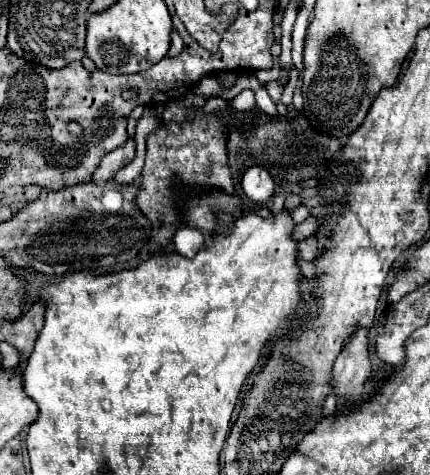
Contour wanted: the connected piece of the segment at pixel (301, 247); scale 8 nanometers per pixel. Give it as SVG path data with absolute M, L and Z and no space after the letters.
M309 236L309 238L305 238L305 240L301 240L297 244L297 256L299 258L313 262L315 260L315 254L317 254L317 240L313 236Z

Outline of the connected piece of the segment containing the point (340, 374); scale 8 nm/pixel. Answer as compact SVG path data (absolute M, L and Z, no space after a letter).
M357 328L333 366L333 390L341 400L355 403L363 398L363 384L371 376L369 332Z

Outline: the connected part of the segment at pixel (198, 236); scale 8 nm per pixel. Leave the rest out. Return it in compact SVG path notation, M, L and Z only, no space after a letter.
M183 226L183 228L177 230L173 242L175 242L175 248L177 248L179 254L183 254L187 258L193 258L205 246L205 236L199 228Z

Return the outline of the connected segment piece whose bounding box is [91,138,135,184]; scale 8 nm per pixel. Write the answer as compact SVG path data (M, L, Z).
M129 138L123 146L111 150L107 156L103 156L99 168L97 168L97 170L93 172L93 176L91 176L91 178L93 178L91 182L93 182L93 184L107 184L107 182L111 182L113 176L115 176L121 168L125 168L133 158L135 158L135 140Z

